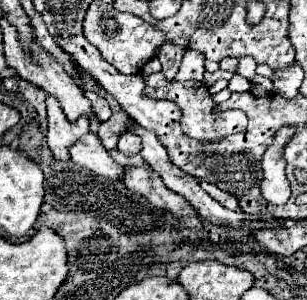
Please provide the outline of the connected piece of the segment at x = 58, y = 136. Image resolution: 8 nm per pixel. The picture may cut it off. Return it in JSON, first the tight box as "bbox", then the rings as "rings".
{"bbox":[46,97,88,161],"rings":[[[48,97],[48,117],[46,117],[46,121],[48,121],[48,131],[46,131],[48,147],[52,149],[52,153],[58,161],[68,161],[70,159],[68,147],[78,137],[88,133],[88,117],[80,117],[78,121],[70,121],[62,113],[62,107],[58,105],[56,97]]]}

